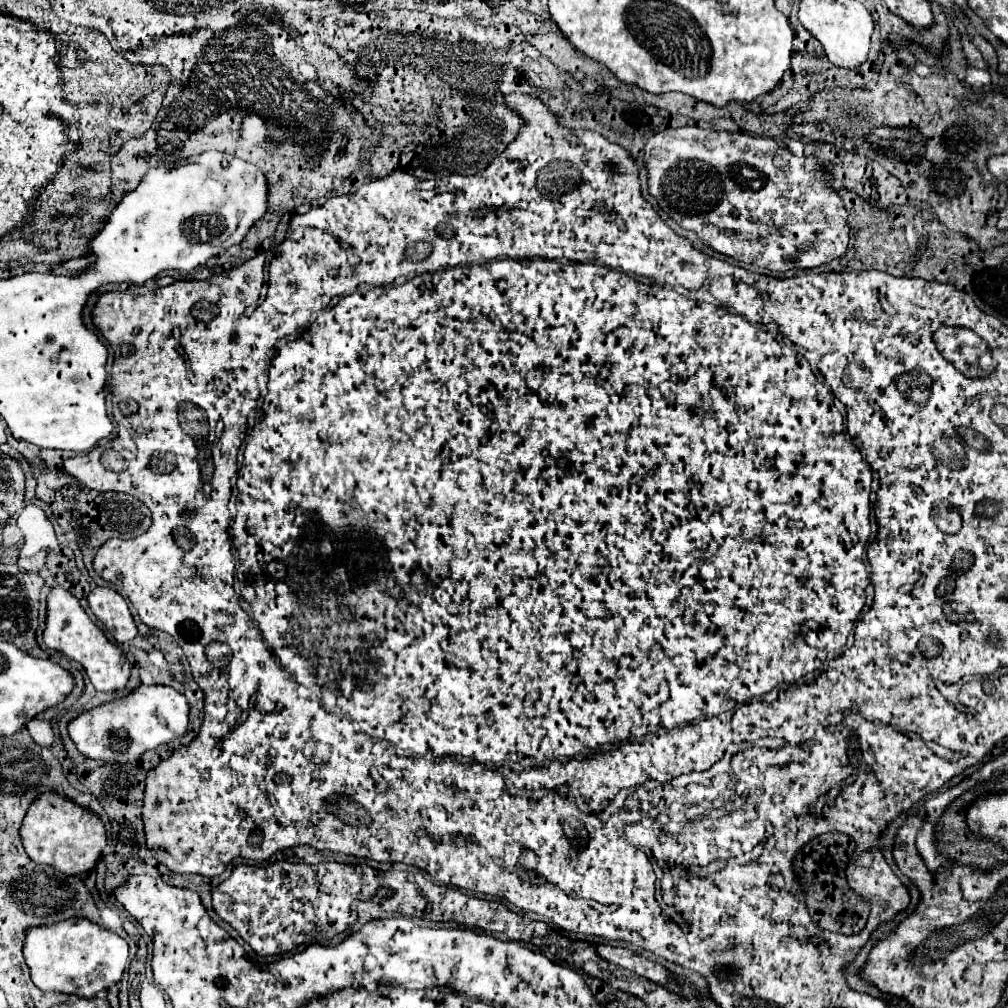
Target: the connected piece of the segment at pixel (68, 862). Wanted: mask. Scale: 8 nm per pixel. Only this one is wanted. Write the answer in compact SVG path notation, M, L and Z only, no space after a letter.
M56 792L40 794L28 808L20 838L26 854L36 864L48 864L64 874L84 874L96 866L106 846L106 830L102 820L88 808Z

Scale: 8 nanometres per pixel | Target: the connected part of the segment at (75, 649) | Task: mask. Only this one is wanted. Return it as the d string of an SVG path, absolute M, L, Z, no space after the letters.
M54 586L48 592L48 608L46 608L46 628L44 628L44 644L52 650L64 652L68 658L80 662L98 692L112 692L126 686L130 678L130 664L122 650L112 644L104 632L90 620L80 602L62 586Z

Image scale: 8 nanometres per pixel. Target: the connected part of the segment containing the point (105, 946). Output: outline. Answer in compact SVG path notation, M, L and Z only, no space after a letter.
M68 918L58 924L26 930L24 958L32 982L40 990L92 998L96 992L120 982L128 962L128 942L86 918Z

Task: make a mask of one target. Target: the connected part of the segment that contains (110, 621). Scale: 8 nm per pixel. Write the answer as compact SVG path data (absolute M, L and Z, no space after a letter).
M96 586L88 594L88 604L94 616L106 626L118 644L130 642L138 634L128 604L116 590Z

